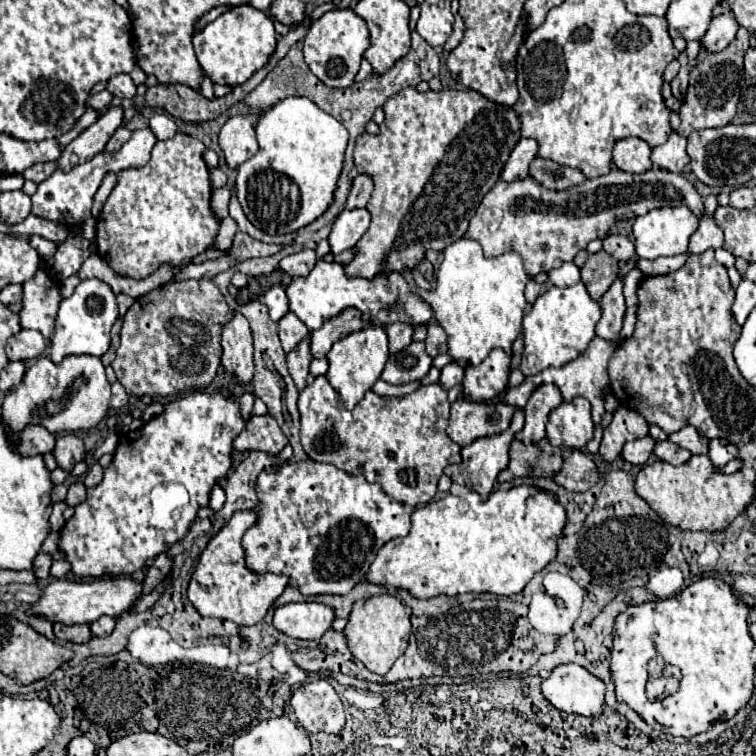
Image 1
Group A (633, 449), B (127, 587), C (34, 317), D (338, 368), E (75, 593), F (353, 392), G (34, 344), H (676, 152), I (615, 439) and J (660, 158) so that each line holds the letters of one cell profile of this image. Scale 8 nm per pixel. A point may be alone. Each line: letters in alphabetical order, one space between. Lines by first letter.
A
B E
C
D F
G
H J
I

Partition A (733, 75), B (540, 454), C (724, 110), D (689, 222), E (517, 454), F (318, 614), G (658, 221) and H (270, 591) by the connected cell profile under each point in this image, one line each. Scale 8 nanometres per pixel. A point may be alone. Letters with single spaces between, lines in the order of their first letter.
A C
B E
D G
F
H

